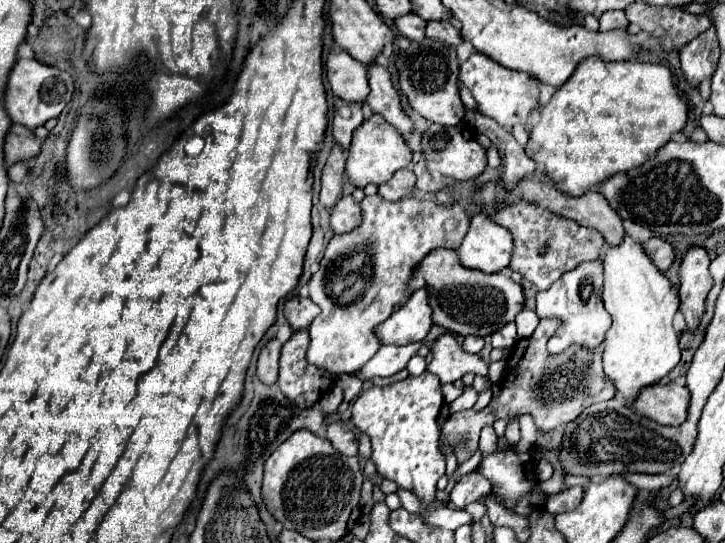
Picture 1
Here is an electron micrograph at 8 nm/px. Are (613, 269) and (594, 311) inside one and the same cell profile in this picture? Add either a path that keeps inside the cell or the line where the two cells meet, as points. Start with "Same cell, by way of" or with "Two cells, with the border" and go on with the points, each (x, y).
Two cells, with the border (603, 286), (603, 293), (601, 293), (601, 295), (604, 301), (605, 309), (611, 316), (611, 326), (608, 330), (608, 333), (606, 334), (603, 345)

